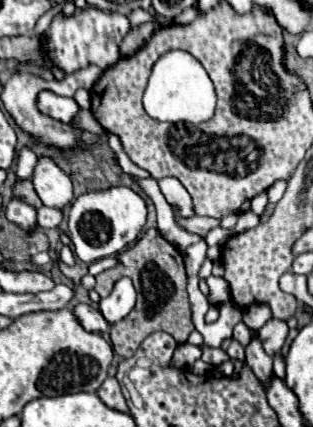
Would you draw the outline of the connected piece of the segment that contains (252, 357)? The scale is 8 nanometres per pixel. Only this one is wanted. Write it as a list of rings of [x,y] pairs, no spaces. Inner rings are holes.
[[[257,336],[251,338],[251,342],[245,346],[245,362],[251,366],[251,370],[255,372],[255,376],[267,384],[267,380],[271,378],[271,372],[273,372],[273,360],[271,356],[267,356],[263,352],[263,346],[261,346],[261,340]]]

